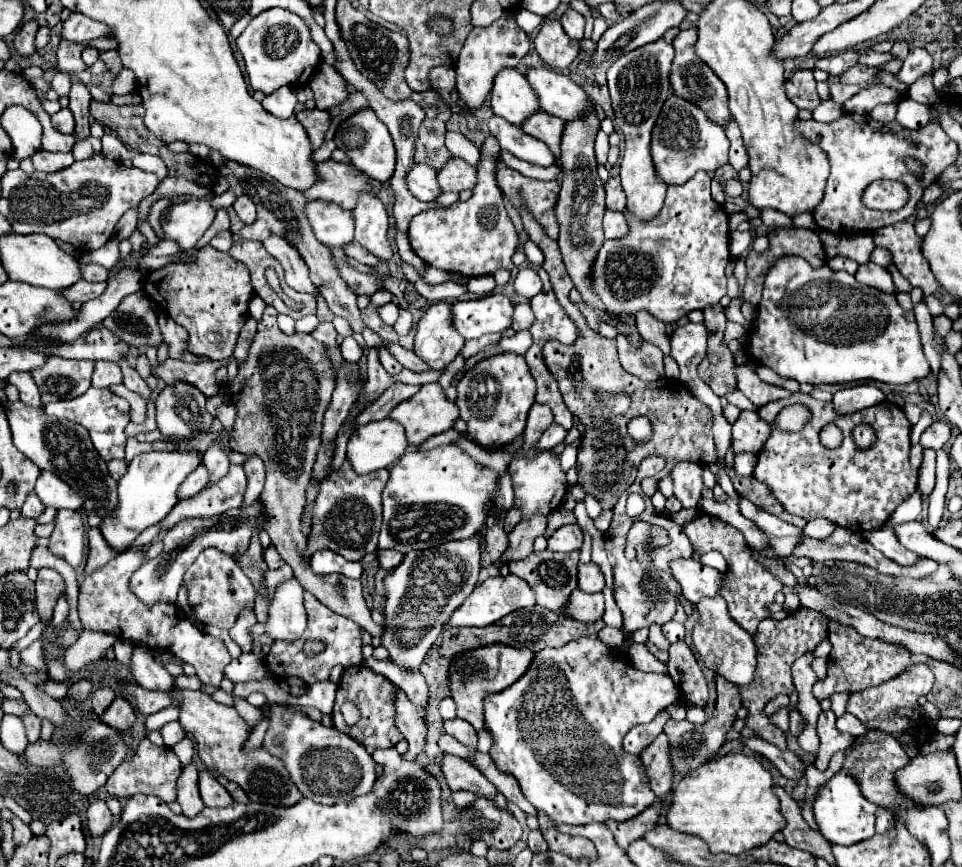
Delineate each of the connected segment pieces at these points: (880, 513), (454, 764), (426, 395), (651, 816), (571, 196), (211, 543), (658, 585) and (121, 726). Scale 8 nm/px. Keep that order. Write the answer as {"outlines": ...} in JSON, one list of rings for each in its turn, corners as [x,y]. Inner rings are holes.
{"outlines":[[[[792,393],[788,399],[778,399],[759,407],[756,413],[771,423],[784,408],[784,403],[804,403],[810,407],[812,419],[798,433],[774,431],[764,449],[758,453],[758,463],[752,477],[764,483],[792,515],[804,517],[808,521],[824,517],[860,535],[884,527],[896,507],[914,493],[918,481],[918,471],[908,463],[910,423],[902,407],[884,401],[858,413],[838,417],[828,401],[818,401],[808,393]],[[826,423],[840,425],[844,433],[844,441],[836,449],[828,449],[820,443],[820,431]],[[858,423],[870,423],[876,431],[878,441],[870,451],[856,451],[854,447],[850,431]]],[[[446,753],[442,757],[440,769],[450,789],[468,789],[480,797],[490,797],[496,793],[496,787],[474,765],[470,765],[462,757]]],[[[428,383],[414,397],[398,403],[390,411],[390,419],[396,419],[404,427],[406,439],[408,439],[410,445],[420,445],[430,435],[436,435],[436,433],[442,433],[442,431],[450,429],[452,423],[458,419],[458,407],[446,399],[444,389],[438,383]]],[[[656,801],[650,809],[642,811],[640,815],[632,817],[630,821],[604,821],[606,827],[612,831],[616,843],[620,849],[626,849],[628,843],[632,843],[634,839],[640,839],[646,831],[650,831],[650,827],[654,827],[654,823],[658,821],[658,813],[660,813],[660,801]]],[[[590,103],[590,107],[588,107],[588,111],[584,113],[584,119],[574,119],[574,121],[566,121],[566,125],[564,125],[564,131],[562,131],[562,155],[560,155],[560,163],[562,163],[562,189],[560,189],[560,195],[558,195],[558,203],[556,203],[556,207],[554,207],[554,211],[556,211],[556,219],[558,219],[558,225],[560,225],[560,237],[558,237],[558,243],[560,243],[560,251],[562,251],[562,257],[564,257],[564,263],[566,263],[566,269],[568,269],[568,273],[570,273],[570,277],[572,277],[572,281],[574,281],[574,285],[576,285],[576,289],[582,293],[582,297],[584,297],[584,301],[588,303],[588,305],[592,305],[592,307],[596,307],[596,309],[602,309],[602,311],[606,311],[604,307],[602,307],[602,303],[600,303],[600,299],[590,291],[590,279],[588,279],[588,275],[590,275],[590,263],[594,263],[594,255],[598,253],[598,247],[604,243],[604,231],[602,231],[602,215],[604,215],[604,185],[602,185],[602,181],[600,181],[600,177],[598,177],[598,173],[596,173],[596,167],[598,167],[598,163],[596,163],[596,157],[594,157],[594,139],[596,139],[596,133],[598,133],[598,129],[600,129],[600,119],[598,119],[598,115],[596,115],[596,107]]],[[[256,499],[250,507],[230,509],[222,515],[216,515],[214,519],[184,519],[166,531],[162,553],[154,559],[144,561],[138,567],[138,571],[134,571],[134,575],[130,577],[130,591],[148,607],[156,603],[176,603],[182,577],[186,569],[194,563],[194,559],[200,555],[200,551],[208,547],[216,547],[224,553],[244,551],[250,543],[252,533],[264,531],[266,525],[268,525],[268,517],[260,499]]],[[[650,455],[646,457],[639,466],[637,471],[636,481],[632,483],[632,487],[628,491],[624,491],[616,503],[616,507],[613,508],[612,521],[610,523],[610,529],[604,533],[604,549],[610,557],[610,565],[612,565],[612,571],[614,571],[614,599],[616,599],[616,605],[620,607],[622,615],[624,615],[624,631],[634,631],[634,629],[642,629],[642,627],[650,627],[652,623],[658,623],[658,625],[664,625],[668,623],[674,613],[676,613],[676,605],[678,605],[678,597],[682,595],[682,587],[680,583],[674,579],[672,571],[670,571],[670,563],[678,557],[682,559],[688,559],[692,557],[692,543],[684,531],[682,525],[674,523],[670,517],[660,517],[656,515],[654,511],[654,505],[652,505],[652,499],[648,495],[642,493],[640,489],[640,481],[646,477],[656,475],[660,469],[664,467],[664,459],[662,457],[656,457],[656,455]],[[628,493],[640,493],[646,501],[646,509],[644,513],[640,515],[642,521],[650,521],[654,525],[660,525],[668,531],[668,537],[670,537],[670,543],[664,545],[664,547],[658,547],[654,551],[646,551],[642,547],[636,549],[636,557],[626,557],[626,533],[632,525],[632,519],[626,515],[626,497]]],[[[118,695],[100,719],[102,719],[102,723],[106,723],[108,727],[112,727],[116,731],[128,731],[134,725],[136,715],[134,715],[134,709],[128,703],[128,699],[124,695]]]]}

